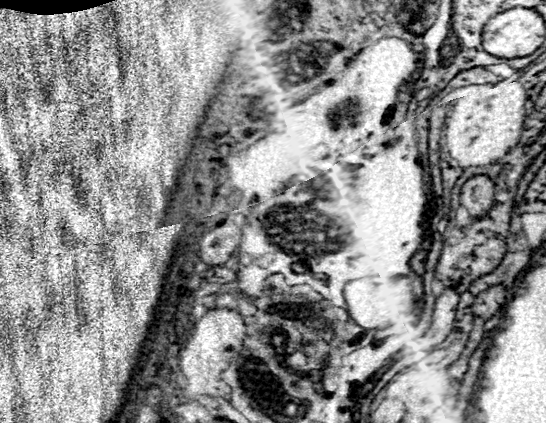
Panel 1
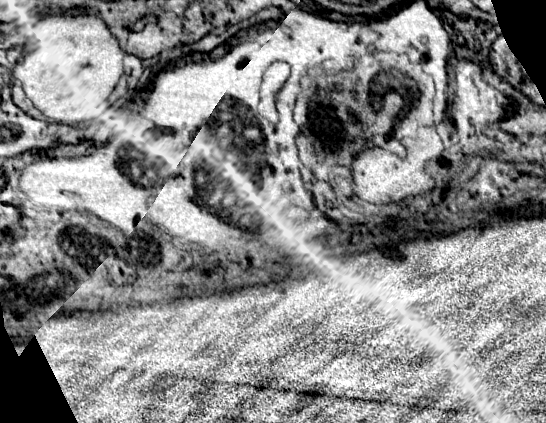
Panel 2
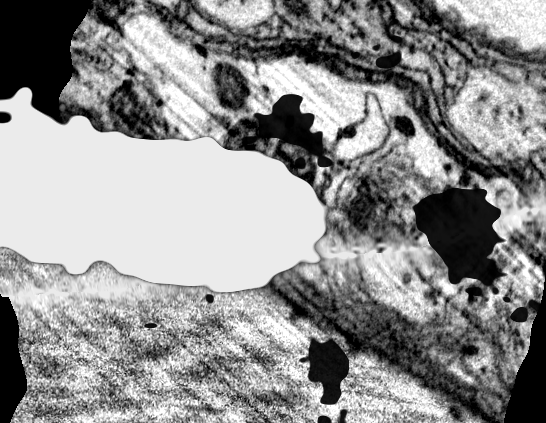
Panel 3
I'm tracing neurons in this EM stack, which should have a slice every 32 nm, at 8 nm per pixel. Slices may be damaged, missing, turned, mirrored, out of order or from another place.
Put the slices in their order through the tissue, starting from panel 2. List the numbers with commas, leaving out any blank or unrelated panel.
2, 3, 1

